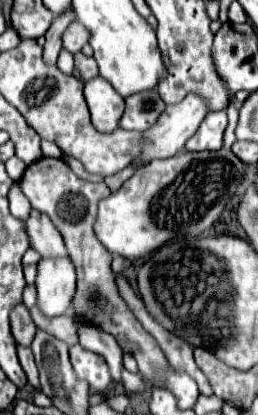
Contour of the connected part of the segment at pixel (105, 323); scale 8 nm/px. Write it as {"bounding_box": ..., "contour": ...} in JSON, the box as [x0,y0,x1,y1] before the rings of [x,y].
{"bounding_box":[17,158,171,388],"contour":[[[51,158],[51,168],[37,168],[37,164],[33,168],[27,168],[17,184],[23,190],[23,194],[29,198],[31,206],[53,220],[55,228],[59,228],[65,240],[69,258],[73,260],[77,270],[77,290],[73,298],[75,316],[87,322],[95,322],[105,332],[113,334],[121,348],[131,350],[137,360],[147,360],[147,368],[139,368],[139,372],[149,386],[161,388],[161,378],[157,376],[157,372],[159,370],[165,372],[165,368],[171,366],[165,354],[161,352],[161,348],[157,346],[155,338],[141,326],[141,322],[133,316],[125,300],[119,296],[111,272],[113,254],[107,252],[107,248],[97,240],[93,232],[93,224],[97,218],[97,204],[99,200],[107,198],[111,190],[103,182],[91,184],[87,180],[81,180],[77,174],[73,174],[73,170],[63,160],[55,160],[55,158]]]}

